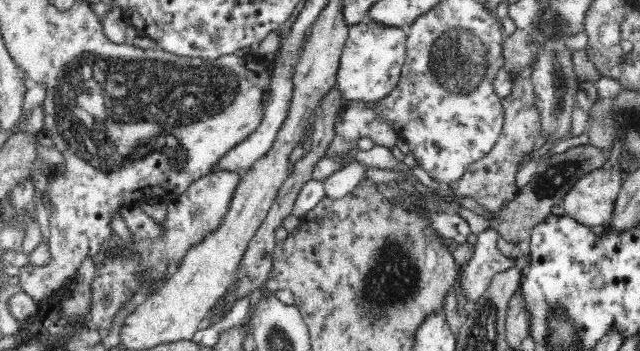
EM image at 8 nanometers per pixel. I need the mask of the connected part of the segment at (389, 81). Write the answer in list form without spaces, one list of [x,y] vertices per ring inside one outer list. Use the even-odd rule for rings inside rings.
[[[364,20],[349,28],[337,70],[336,86],[347,100],[381,100],[397,86],[405,57],[406,35],[401,27]]]

